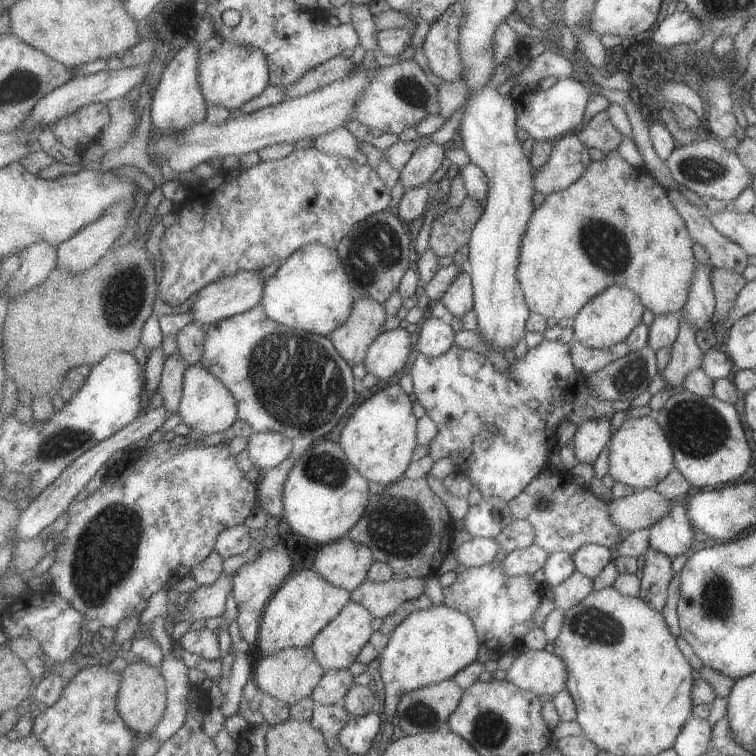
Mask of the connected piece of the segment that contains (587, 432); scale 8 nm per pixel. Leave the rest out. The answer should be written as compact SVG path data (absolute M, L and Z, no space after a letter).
M608 417L589 419L576 427L574 455L580 463L593 466L613 436L611 420Z

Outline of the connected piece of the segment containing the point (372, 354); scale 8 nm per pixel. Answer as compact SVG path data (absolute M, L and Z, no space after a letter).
M406 328L386 331L372 346L364 365L368 373L388 381L410 368L415 353L418 350Z

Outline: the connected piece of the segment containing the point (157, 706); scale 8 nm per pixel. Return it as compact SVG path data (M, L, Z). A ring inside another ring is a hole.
M155 661L131 664L121 673L123 686L118 696L118 709L123 720L136 733L152 734L158 724L164 719L169 708L169 689L162 673L162 667L157 667Z

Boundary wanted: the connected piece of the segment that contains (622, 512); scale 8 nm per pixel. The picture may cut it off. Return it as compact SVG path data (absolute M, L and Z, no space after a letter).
M656 488L635 490L632 495L609 499L609 516L614 525L626 535L650 529L667 514L672 501L662 497Z

